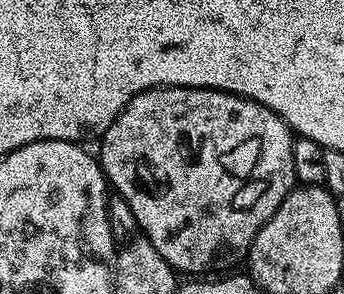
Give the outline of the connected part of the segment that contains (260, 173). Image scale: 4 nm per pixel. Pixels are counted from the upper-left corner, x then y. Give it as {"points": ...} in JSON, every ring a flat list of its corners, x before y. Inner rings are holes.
{"points":[[165,86,161,88,147,88,145,92,136,94,128,102,128,106,124,106,124,110,117,116,112,122,112,126,108,126,108,130,103,132,100,137,100,143,102,143,102,156,100,152,100,163,102,171,105,172,109,187,113,189,117,195,124,198,124,202,128,202,128,206,132,206,132,214,136,214,136,222,138,223,138,232,148,242,152,242,152,246,156,246,156,250,160,254,160,258,164,258,170,263,171,268,175,273,183,274,182,272,190,272,186,274,210,274,213,268,226,268,222,270,230,270,233,264,238,264,247,259,250,254,250,247,252,242,256,238,256,234,264,225,268,222,268,218,272,218,272,214,276,214,276,210,280,206,280,202,284,202,284,198,289,194,291,188,295,187,296,181,294,178,294,167,292,166,292,146,294,145,294,136,292,135,292,129,284,123,280,117,272,110,268,110,268,106,263,104,257,104,254,100,247,100,244,96,237,96,231,92,221,92,218,88,167,88]]}

